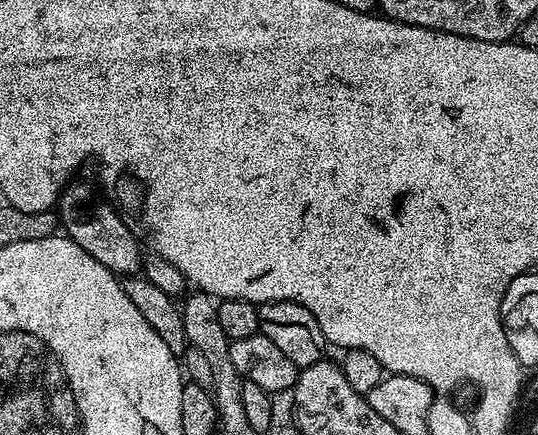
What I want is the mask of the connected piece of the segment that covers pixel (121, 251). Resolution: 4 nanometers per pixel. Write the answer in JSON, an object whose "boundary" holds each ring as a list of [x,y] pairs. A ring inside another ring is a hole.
{"boundary":[[[68,183],[59,194],[57,201],[57,220],[67,239],[73,241],[89,258],[97,258],[101,266],[114,272],[120,278],[136,275],[141,268],[140,241],[135,239],[129,226],[120,218],[118,212],[102,195],[97,194],[87,184]]]}

